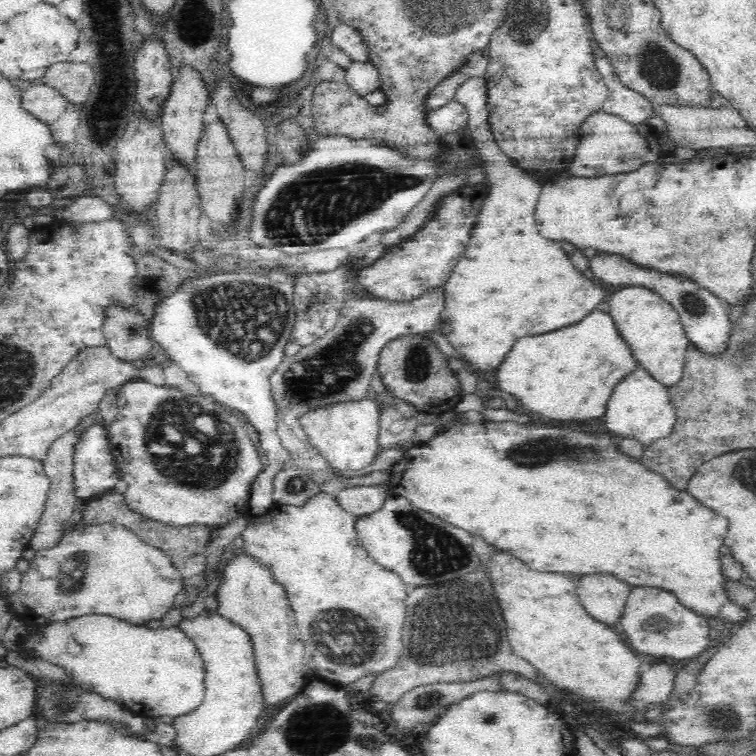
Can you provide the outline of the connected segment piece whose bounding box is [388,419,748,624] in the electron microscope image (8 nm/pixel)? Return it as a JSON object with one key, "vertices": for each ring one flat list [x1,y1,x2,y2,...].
{"vertices":[[458,419,455,424,452,424,451,428,440,430,428,442,415,444,414,447,405,450,400,461,390,470,388,483,391,494,396,498,406,499,407,502,410,502,410,506,414,506,414,510,430,512,436,518,440,518,440,520,456,526,456,528,462,528,462,530,470,532,472,536,482,536,488,544,492,544,492,546,496,546,504,552,516,552,512,556,524,560,534,570,540,570,540,572,570,572,570,575,608,572,633,587,650,586,672,592,681,604,684,604,687,608,694,608,703,616,720,618,731,624,742,624,748,620,748,610,732,605,726,597,726,591,724,591,726,579,722,577,719,558,722,556,720,546,723,544,722,536,725,536,727,531,727,520,716,516,716,513,708,510,708,508,700,506,700,503,691,494,688,494,687,490,680,492,680,490,670,488,666,484,666,480,662,480,660,476,654,476,652,472,646,472,641,462,636,462,636,460,620,454,616,450,616,446,610,442,608,436,600,438,600,436,590,436,582,430,568,430,568,428,520,426,520,424,514,424,514,422,486,420,480,424,474,424]]}

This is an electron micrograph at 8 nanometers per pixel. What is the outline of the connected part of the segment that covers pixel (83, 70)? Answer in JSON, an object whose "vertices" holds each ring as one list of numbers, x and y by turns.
{"vertices":[[66,60,48,66,38,82,55,88,64,101,78,107,86,102,94,77,93,68,88,62,74,64]]}

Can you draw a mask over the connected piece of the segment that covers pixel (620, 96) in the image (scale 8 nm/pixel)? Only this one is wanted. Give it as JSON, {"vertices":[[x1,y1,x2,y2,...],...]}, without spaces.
{"vertices":[[607,57,596,58,595,65,608,85,609,93,603,111,645,129,648,118,655,114,656,106,646,96,622,83]]}

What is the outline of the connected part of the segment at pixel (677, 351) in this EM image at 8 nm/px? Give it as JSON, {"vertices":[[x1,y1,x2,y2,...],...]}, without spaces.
{"vertices":[[624,288,622,292,616,292,608,302,610,304,606,311,611,316,620,338,631,350,637,366,647,370,654,380,666,387,682,380,686,352,691,342,684,332,679,314,671,304,655,292,642,292,642,288]]}

